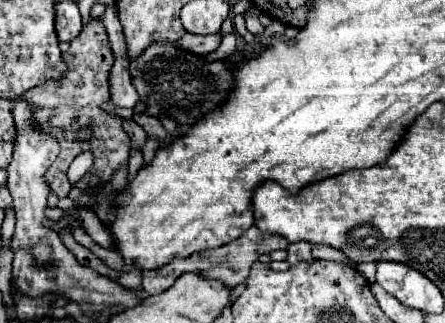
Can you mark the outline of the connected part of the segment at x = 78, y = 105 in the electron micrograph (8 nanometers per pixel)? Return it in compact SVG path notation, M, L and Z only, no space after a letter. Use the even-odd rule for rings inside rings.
M91 19L79 37L71 41L71 47L67 53L63 53L63 59L67 63L67 71L59 81L45 81L39 87L29 89L23 95L23 101L27 101L33 109L35 127L43 135L51 135L57 139L61 151L51 169L45 173L45 181L49 189L57 197L67 197L71 191L71 183L67 179L67 169L75 155L81 151L93 151L95 163L93 163L93 177L99 177L99 185L109 183L113 173L121 169L131 151L129 135L123 129L123 119L119 115L103 111L103 103L109 101L109 71L113 67L113 51L109 43L109 35L101 21ZM81 129L89 129L91 137L87 141L77 141L77 133Z

